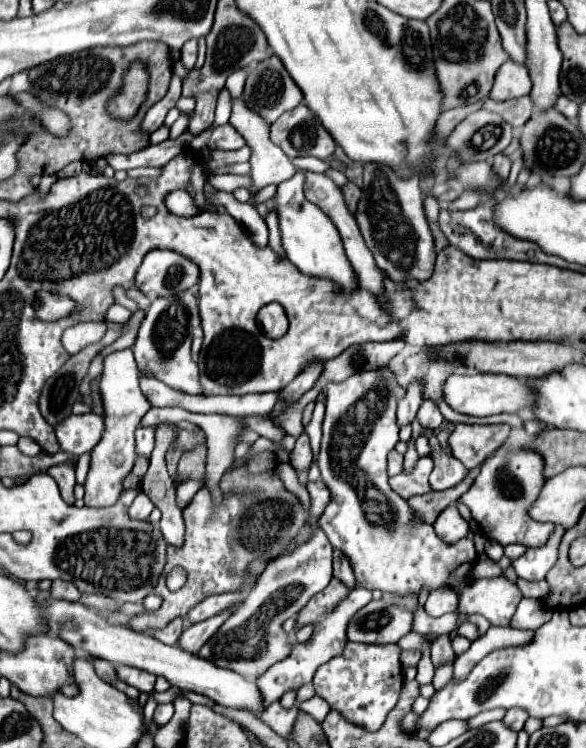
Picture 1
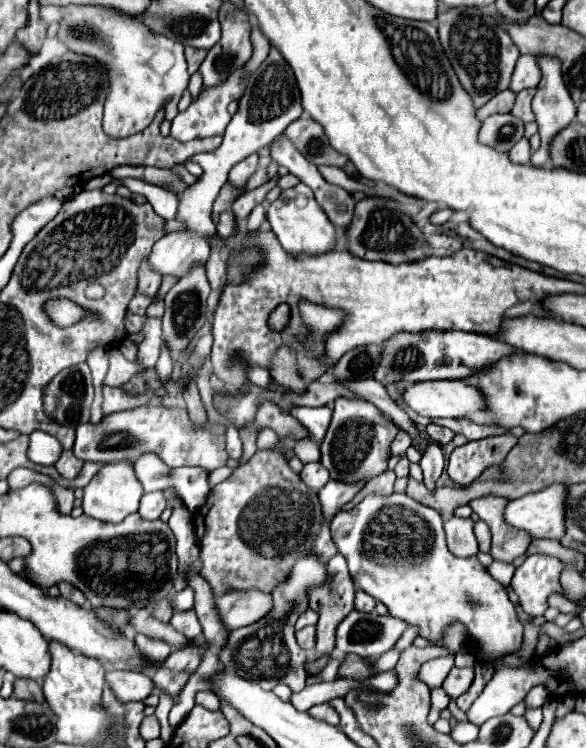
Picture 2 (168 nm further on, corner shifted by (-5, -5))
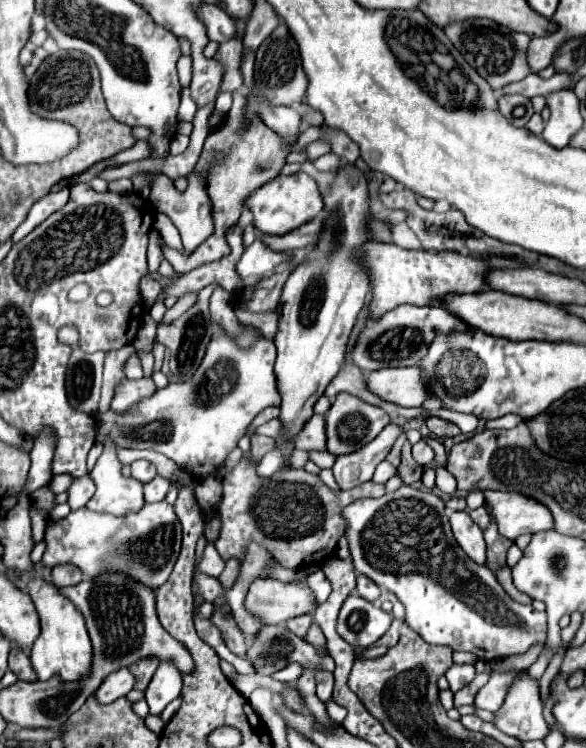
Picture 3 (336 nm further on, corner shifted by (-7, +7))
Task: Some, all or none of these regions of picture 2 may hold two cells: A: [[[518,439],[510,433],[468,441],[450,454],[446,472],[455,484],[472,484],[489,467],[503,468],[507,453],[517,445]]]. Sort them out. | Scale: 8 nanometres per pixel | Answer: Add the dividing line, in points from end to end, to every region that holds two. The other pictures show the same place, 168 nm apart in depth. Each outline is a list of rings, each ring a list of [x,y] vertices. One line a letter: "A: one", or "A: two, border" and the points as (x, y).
A: one

